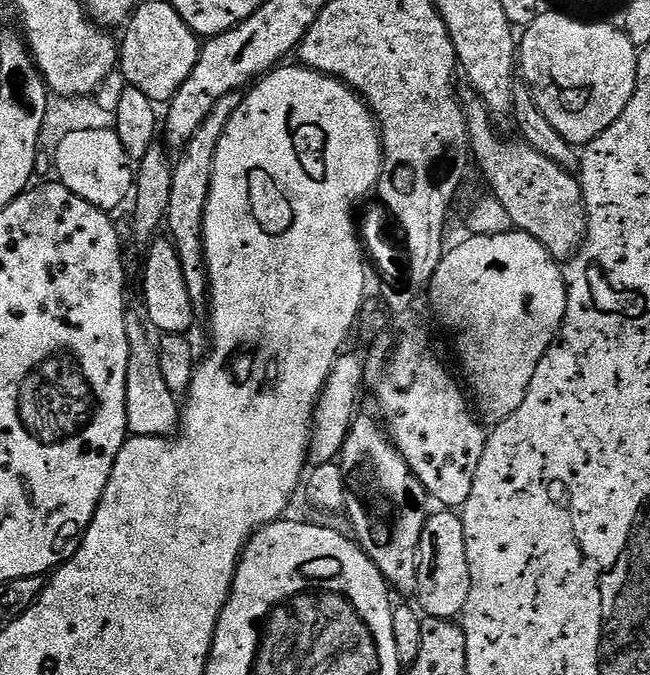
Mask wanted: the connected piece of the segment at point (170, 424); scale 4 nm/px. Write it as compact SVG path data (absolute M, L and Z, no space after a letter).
M129 319L126 326L126 338L130 346L130 362L126 372L128 431L132 436L171 437L181 427L182 404L181 401L176 401L179 400L177 393L172 392L170 386L166 386L166 374L162 370L157 341L154 339L149 325L143 319L140 320Z

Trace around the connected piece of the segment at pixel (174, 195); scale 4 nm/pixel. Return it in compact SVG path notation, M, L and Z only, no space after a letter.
M243 91L226 94L226 98L218 98L218 103L210 114L206 114L206 122L194 130L194 134L188 139L178 159L175 161L172 177L174 183L170 185L170 210L166 217L166 232L174 241L178 250L178 260L182 262L182 274L186 278L186 290L190 294L190 302L194 306L194 317L197 321L207 321L210 316L210 301L208 298L208 267L204 257L204 215L206 214L206 202L210 198L210 186L212 185L212 175L214 174L214 154L218 154L218 146L224 143L226 130L232 123L232 115L238 112L246 103L246 96Z

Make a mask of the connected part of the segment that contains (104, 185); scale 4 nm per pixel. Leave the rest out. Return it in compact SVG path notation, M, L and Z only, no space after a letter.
M112 128L81 130L59 137L56 148L56 172L62 183L86 202L98 209L114 212L133 193L135 173L131 158Z

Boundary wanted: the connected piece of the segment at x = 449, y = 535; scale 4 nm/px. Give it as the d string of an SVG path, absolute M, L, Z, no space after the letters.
M436 510L424 521L422 538L420 539L420 565L416 571L418 586L414 593L415 599L420 599L419 607L428 616L437 616L439 620L451 620L459 617L466 606L466 598L472 589L470 566L466 562L466 538L464 537L463 519L452 510Z

